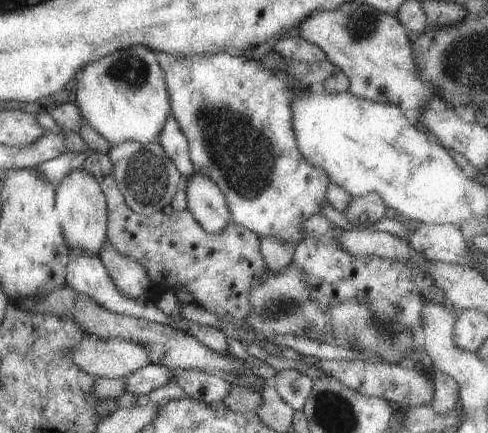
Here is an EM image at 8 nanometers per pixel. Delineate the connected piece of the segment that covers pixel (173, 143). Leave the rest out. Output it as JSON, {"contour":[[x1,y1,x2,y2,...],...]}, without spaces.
{"contour":[[172,118,168,119,158,143,163,146,167,156,175,164,177,171,185,181,189,181,195,173,190,158,189,142,181,133,179,124]]}

